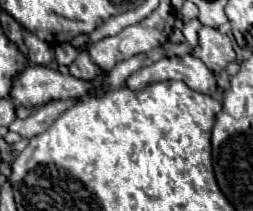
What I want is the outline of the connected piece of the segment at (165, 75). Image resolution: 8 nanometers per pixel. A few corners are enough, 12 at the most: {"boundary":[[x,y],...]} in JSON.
{"boundary":[[192,54],[162,58],[128,78],[130,90],[166,80],[184,80],[212,94],[214,74]]}

